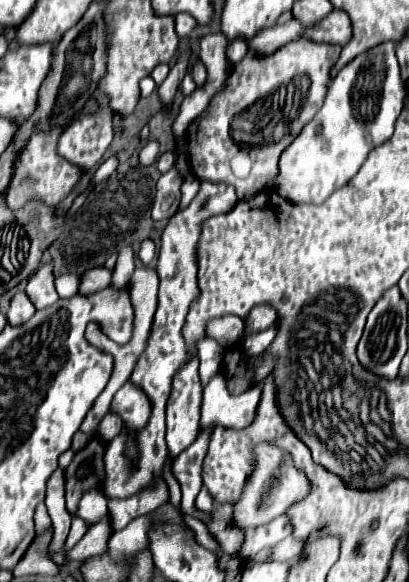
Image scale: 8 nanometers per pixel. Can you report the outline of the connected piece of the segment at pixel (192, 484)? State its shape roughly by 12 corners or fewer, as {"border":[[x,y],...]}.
{"border":[[211,429],[173,461],[183,491],[181,511],[209,525],[211,513],[197,511],[203,487],[201,461]]}

